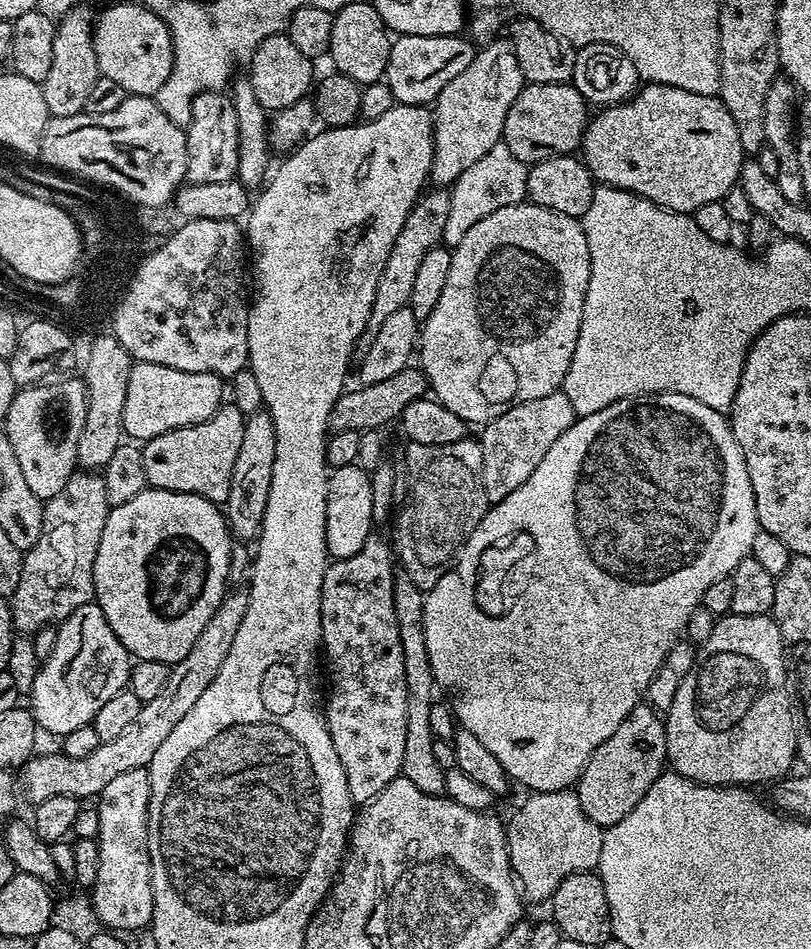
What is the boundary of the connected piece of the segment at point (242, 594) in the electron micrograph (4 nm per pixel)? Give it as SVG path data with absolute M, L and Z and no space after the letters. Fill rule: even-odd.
M232 590L224 597L224 601L214 610L210 622L202 629L202 634L190 646L190 654L171 665L170 682L166 682L166 690L158 694L158 698L150 698L150 702L141 704L138 718L122 734L122 738L114 738L114 742L100 744L94 754L86 754L86 758L70 758L63 751L48 752L45 756L33 755L24 763L18 772L18 788L32 806L46 802L46 798L73 796L83 801L84 796L99 797L106 785L118 778L118 774L126 774L126 770L147 768L154 758L158 746L166 742L166 737L186 718L186 714L198 702L198 697L218 678L218 670L222 670L222 662L226 662L226 654L230 654L230 645L234 643L234 634L238 634L238 626L242 626L242 618L248 609L248 593L244 590Z

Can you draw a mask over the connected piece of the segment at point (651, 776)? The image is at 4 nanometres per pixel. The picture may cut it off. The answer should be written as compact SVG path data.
M646 702L638 703L626 718L622 718L618 730L614 730L614 734L590 754L580 779L574 785L586 818L603 829L622 822L622 818L642 802L646 790L654 786L667 764L666 730L661 713Z

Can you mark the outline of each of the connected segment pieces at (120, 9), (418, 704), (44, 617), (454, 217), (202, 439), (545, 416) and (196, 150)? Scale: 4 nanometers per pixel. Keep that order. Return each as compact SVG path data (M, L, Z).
M143 3L112 4L94 20L92 33L100 75L119 82L129 96L155 97L174 66L172 35L168 23Z
M407 574L397 575L394 582L394 618L398 618L398 638L402 646L402 670L406 674L406 747L402 749L400 775L410 778L418 790L435 796L444 795L446 771L434 758L436 735L430 730L430 706L434 703L432 688L437 687L430 654L426 654L424 629L425 589L414 586Z
M77 470L72 473L70 482L54 494L54 498L43 501L44 517L42 518L42 534L32 548L23 553L22 574L18 578L18 590L10 597L12 610L12 627L20 634L34 634L47 624L59 625L74 610L83 604L93 603L94 590L94 558L98 554L98 542L102 542L102 526L106 526L109 514L106 498L106 482L103 475L96 470Z
M503 142L495 144L470 170L462 170L462 174L450 185L448 197L450 198L450 214L446 217L446 230L444 231L443 243L455 246L462 242L462 234L474 226L474 222L482 222L486 214L494 214L494 210L502 210L502 206L514 206L525 203L524 177L526 165L510 150Z
M224 402L206 422L172 428L166 434L143 441L140 453L148 487L198 494L212 504L222 506L230 494L230 474L234 474L245 419L235 404Z
M561 390L546 394L546 398L522 400L518 404L505 407L503 412L483 425L478 439L482 450L482 486L486 490L489 505L502 502L506 494L514 494L530 474L538 467L538 462L546 458L546 450L566 434L566 430L577 420L570 398Z
M206 92L193 97L188 133L187 183L206 184L236 179L238 170L238 118L231 99L224 92Z

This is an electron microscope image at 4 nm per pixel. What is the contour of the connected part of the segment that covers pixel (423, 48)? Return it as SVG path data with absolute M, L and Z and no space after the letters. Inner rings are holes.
M397 35L392 41L390 58L384 71L384 79L387 80L396 103L428 106L435 102L442 86L446 86L450 78L462 74L462 70L466 70L466 66L474 62L478 51L477 45L467 35L465 36Z

